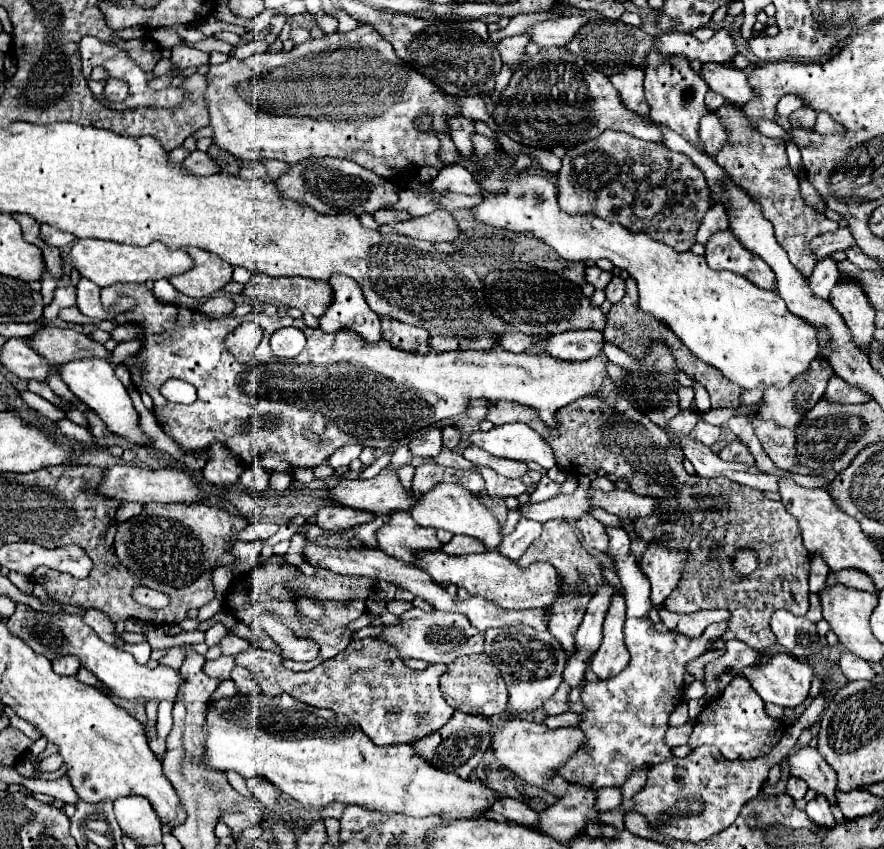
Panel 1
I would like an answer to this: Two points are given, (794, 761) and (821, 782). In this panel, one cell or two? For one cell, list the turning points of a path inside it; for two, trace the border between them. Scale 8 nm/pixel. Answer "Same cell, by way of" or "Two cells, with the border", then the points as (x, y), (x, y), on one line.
Same cell, by way of (810, 771)

